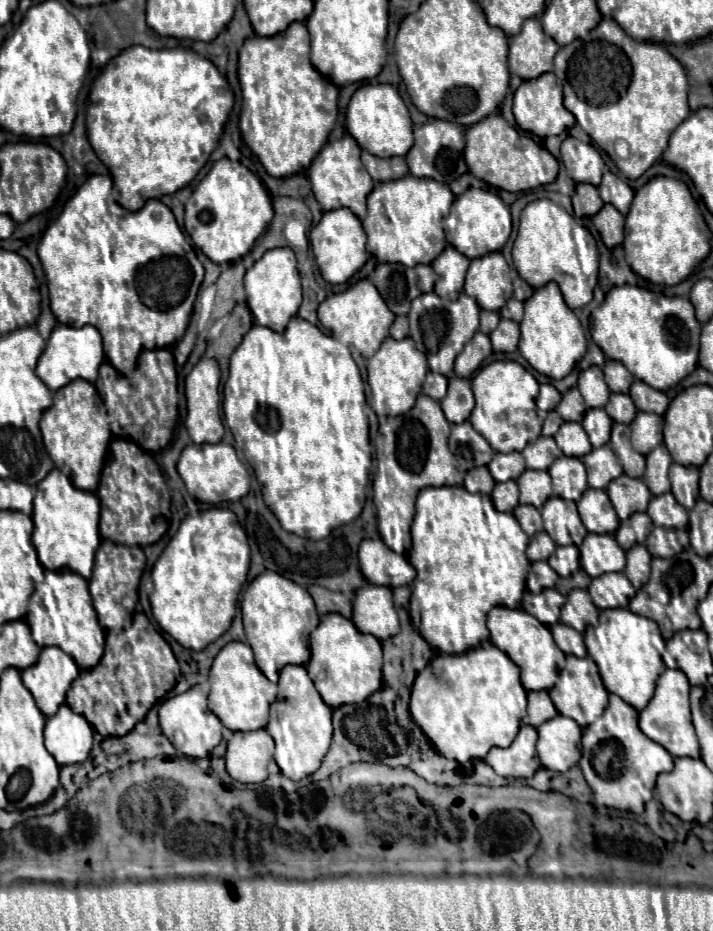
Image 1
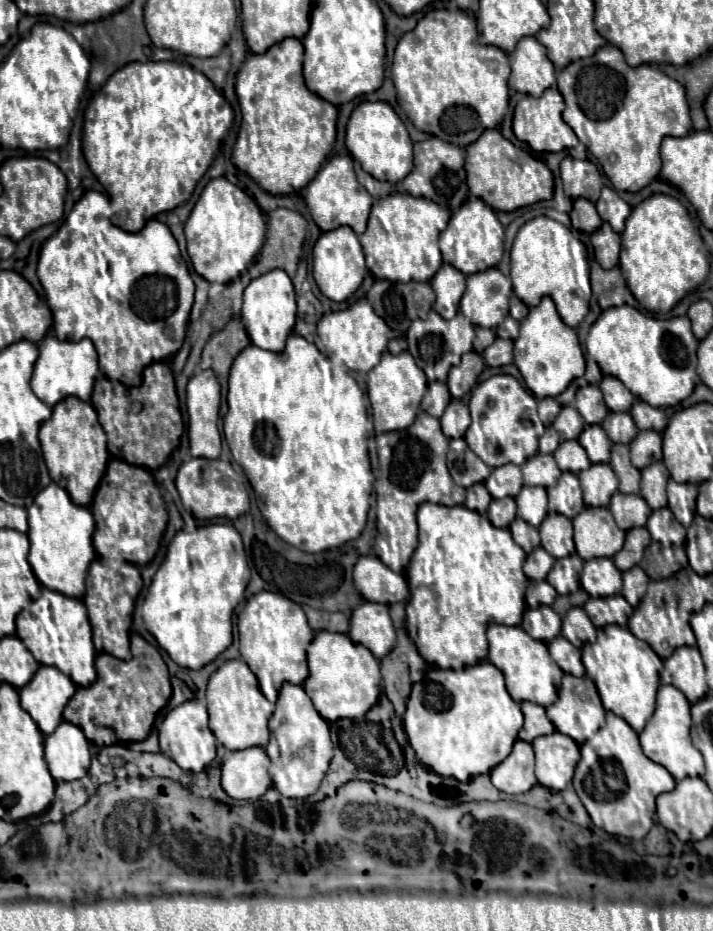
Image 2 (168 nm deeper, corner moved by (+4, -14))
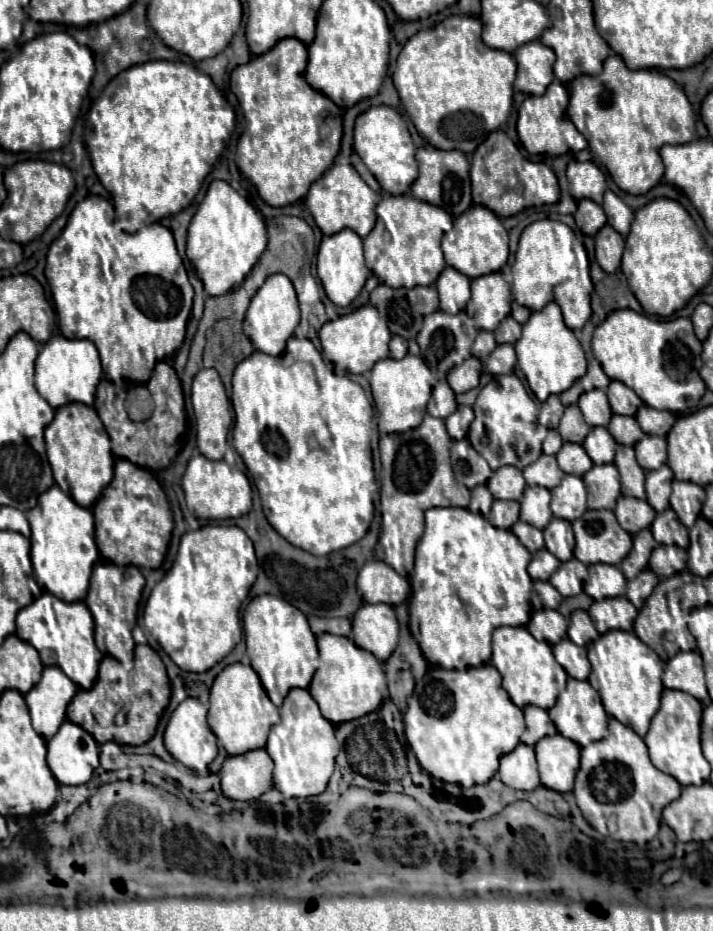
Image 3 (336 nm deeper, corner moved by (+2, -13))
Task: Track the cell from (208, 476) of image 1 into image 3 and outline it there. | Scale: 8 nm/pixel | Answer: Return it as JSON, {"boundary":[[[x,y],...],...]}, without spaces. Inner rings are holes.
{"boundary":[[[202,455],[192,457],[182,477],[182,489],[188,509],[198,519],[236,519],[252,509],[252,487],[248,477],[226,461],[210,461]]]}

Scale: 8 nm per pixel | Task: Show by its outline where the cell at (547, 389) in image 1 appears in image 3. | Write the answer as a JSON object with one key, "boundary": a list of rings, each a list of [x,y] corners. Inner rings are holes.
{"boundary":[[[554,395],[554,397],[548,397],[548,401],[540,403],[540,417],[538,417],[538,421],[544,427],[548,427],[548,429],[556,429],[558,423],[560,423],[562,413],[564,413],[564,405],[560,403],[558,395]]]}

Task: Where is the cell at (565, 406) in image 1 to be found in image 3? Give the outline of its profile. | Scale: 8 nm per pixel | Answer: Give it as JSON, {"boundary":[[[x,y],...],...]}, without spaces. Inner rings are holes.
{"boundary":[[[578,405],[566,407],[558,431],[560,431],[562,439],[568,441],[568,443],[578,443],[580,445],[586,439],[586,433],[590,431],[590,425],[586,425],[586,421],[582,421],[582,413],[580,413]]]}

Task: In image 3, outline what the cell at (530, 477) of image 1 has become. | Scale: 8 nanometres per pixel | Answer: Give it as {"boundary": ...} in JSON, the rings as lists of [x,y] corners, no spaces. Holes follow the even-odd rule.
{"boundary":[[[528,487],[524,491],[524,497],[520,499],[520,519],[544,529],[550,519],[552,519],[552,509],[550,509],[550,491],[542,487]]]}

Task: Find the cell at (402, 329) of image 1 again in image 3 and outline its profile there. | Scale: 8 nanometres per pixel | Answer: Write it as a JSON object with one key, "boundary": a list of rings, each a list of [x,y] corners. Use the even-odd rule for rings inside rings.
{"boundary":[[[394,335],[392,341],[390,341],[390,357],[392,357],[392,359],[402,359],[406,353],[408,353],[408,343],[406,343],[406,339]]]}

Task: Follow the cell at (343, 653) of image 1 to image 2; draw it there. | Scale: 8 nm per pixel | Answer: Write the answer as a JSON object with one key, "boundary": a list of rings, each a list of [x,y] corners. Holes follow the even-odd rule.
{"boundary":[[[328,630],[316,632],[308,646],[308,668],[310,676],[302,684],[318,714],[336,722],[340,718],[362,718],[380,696],[380,664],[374,654],[360,644],[354,644],[346,634]]]}

